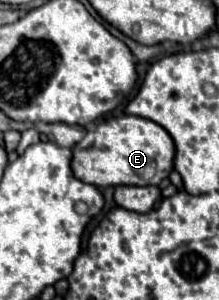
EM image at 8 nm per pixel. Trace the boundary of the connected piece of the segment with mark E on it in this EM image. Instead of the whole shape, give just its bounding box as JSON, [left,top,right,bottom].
[71,115,173,187]

